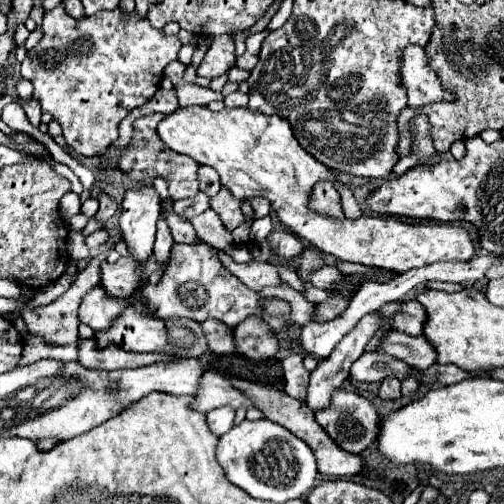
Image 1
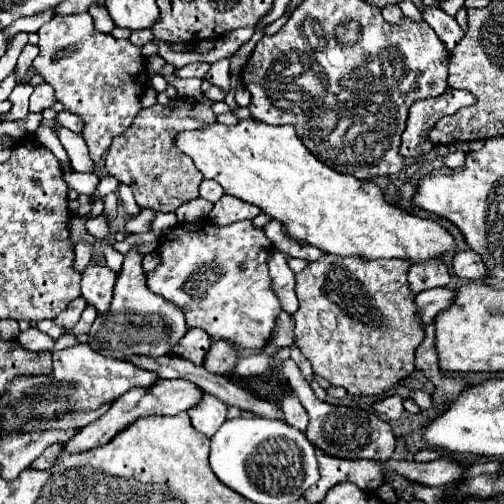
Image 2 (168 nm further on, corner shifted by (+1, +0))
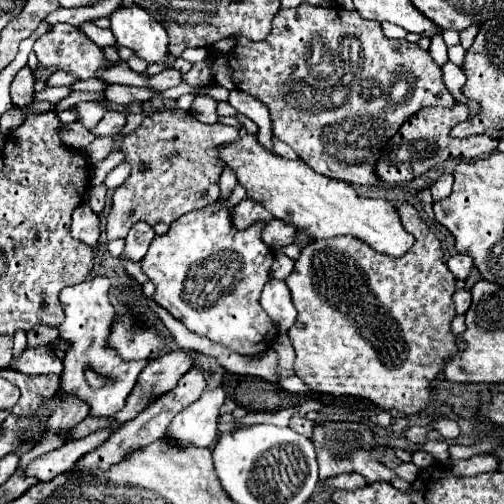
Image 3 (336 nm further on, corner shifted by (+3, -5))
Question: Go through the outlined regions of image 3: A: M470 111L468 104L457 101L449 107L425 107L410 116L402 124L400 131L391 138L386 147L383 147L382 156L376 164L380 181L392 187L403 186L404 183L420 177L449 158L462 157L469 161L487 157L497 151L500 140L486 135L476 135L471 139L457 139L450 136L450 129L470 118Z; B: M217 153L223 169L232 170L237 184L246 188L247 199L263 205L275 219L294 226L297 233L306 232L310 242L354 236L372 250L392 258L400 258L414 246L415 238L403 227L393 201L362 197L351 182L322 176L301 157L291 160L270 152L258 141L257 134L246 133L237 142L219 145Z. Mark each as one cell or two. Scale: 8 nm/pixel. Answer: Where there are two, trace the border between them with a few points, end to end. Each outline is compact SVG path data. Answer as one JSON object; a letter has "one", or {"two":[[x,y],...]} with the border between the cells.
{"A":"one","B":"one"}

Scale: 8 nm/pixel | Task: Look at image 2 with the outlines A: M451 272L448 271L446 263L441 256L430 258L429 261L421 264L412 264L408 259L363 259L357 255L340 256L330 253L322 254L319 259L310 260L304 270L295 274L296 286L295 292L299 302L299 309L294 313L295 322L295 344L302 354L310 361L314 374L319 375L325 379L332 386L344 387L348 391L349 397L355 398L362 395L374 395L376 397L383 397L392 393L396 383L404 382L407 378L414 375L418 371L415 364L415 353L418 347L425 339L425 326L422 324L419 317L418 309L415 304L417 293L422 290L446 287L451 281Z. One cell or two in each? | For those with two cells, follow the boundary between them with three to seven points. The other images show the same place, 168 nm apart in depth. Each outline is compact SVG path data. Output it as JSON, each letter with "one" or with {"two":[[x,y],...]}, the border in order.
{"A":{"two":[[413,264],[408,269],[406,277],[409,288],[416,294]]}}

